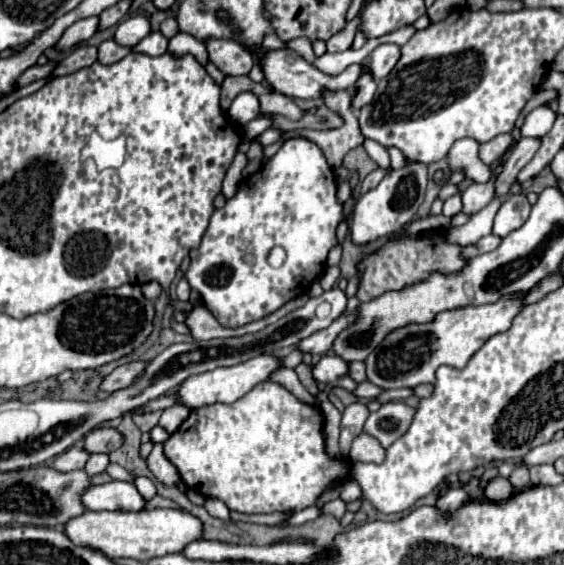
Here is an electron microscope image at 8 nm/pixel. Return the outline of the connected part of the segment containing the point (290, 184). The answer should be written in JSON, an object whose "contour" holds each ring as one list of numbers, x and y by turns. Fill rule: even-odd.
{"contour":[[291,138,279,148,275,156,271,156,261,166,261,170,257,170,253,176,239,184,237,194,229,198,223,208,217,208,213,212,211,224,203,236,201,246,189,252,191,266,185,278,191,288,201,294,205,306,223,326,237,328,265,318,267,314,281,308,285,302,293,300,307,288,309,282,321,276,327,262,327,254,337,244,337,224,343,220,343,206,337,202,335,192,335,172,327,164,321,148,305,138],[273,246,283,246,287,254,285,262,279,268,267,264,267,254],[251,250,251,262,247,262,245,256]]}

